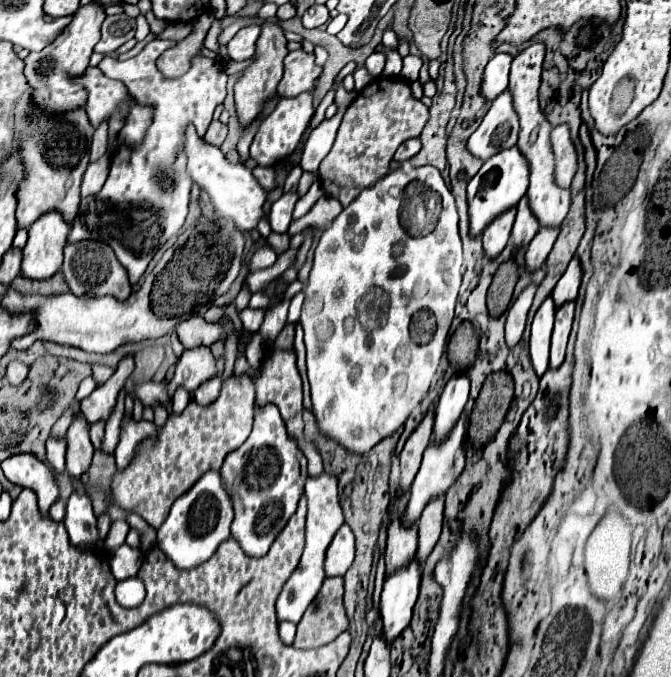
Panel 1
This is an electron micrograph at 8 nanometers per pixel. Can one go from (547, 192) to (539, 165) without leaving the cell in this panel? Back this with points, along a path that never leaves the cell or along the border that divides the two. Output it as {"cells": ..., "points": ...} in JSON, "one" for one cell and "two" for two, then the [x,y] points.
{"cells":"one","points":[[543,179]]}

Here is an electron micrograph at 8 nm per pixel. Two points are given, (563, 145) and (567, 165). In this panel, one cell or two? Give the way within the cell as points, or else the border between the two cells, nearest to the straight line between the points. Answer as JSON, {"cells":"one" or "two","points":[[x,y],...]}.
{"cells":"one","points":[[567,155]]}

